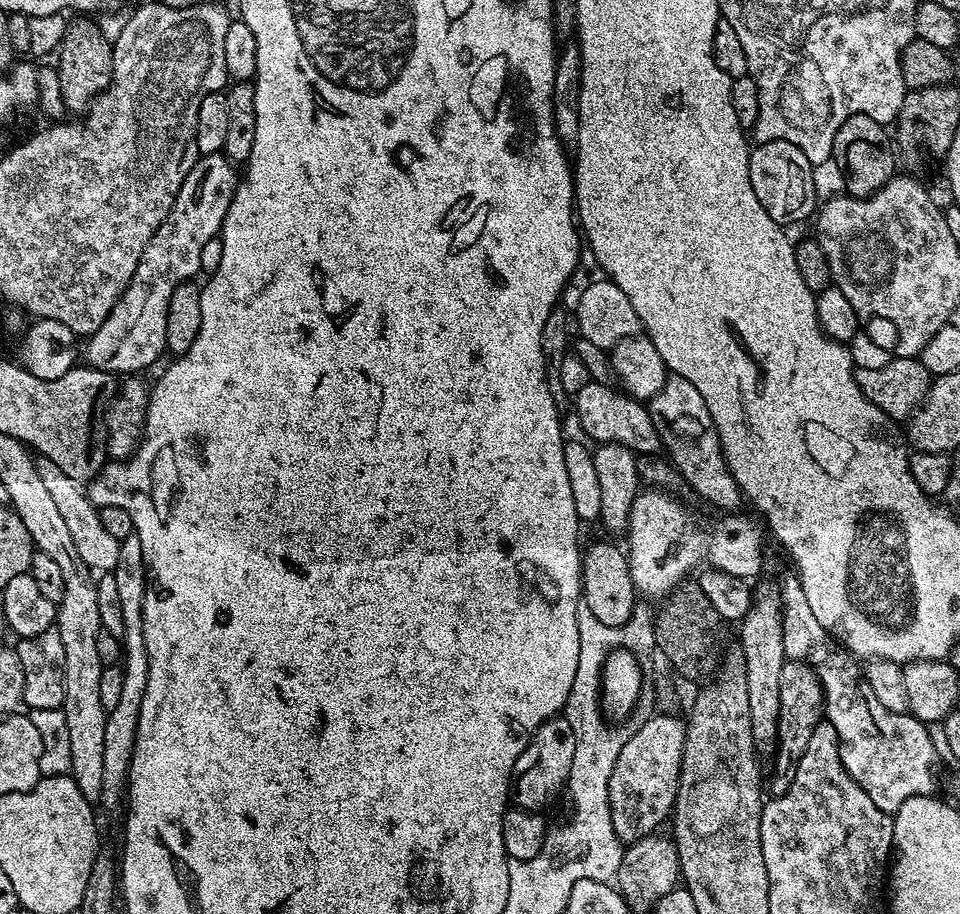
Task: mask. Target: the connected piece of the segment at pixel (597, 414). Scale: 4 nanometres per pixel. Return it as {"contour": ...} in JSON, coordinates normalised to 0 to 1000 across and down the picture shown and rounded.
{"contour":[[[617,415],[610,422],[606,422],[606,427],[602,427],[598,435],[600,455],[604,458],[605,470],[614,477],[611,480],[621,481],[622,487],[648,486],[664,497],[683,493],[686,496],[690,490],[688,476],[679,465],[679,455],[674,445],[668,439],[638,423],[636,419],[625,420]]]}

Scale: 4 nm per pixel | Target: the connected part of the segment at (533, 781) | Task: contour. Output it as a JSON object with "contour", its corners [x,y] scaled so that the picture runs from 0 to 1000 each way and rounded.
{"contour":[[[580,781],[574,783],[552,807],[548,821],[540,825],[540,834],[535,834],[535,842],[531,854],[531,875],[539,885],[550,888],[567,886],[567,883],[582,869],[589,865],[594,834],[598,834],[598,799],[594,794],[591,783]]]}

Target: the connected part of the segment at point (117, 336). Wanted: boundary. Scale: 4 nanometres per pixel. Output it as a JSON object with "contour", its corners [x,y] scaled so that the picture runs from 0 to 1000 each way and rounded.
{"contour":[[[232,167],[208,171],[204,181],[194,190],[194,199],[190,199],[190,208],[185,208],[181,225],[177,234],[165,247],[165,252],[152,265],[148,274],[148,282],[135,304],[133,315],[122,328],[121,334],[115,339],[110,352],[102,357],[102,361],[91,369],[88,381],[88,389],[91,402],[100,403],[104,407],[116,407],[118,409],[146,409],[149,403],[154,403],[167,388],[173,385],[173,339],[177,335],[177,322],[188,311],[195,311],[201,304],[209,301],[208,288],[210,287],[210,272],[215,265],[226,261],[229,252],[233,247],[235,230],[246,211],[248,200],[248,188],[245,188],[243,176],[239,175]]]}

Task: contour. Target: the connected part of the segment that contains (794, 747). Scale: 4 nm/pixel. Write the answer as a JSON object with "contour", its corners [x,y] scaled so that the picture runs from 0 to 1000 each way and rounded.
{"contour":[[[818,721],[815,729],[815,742],[810,742],[810,803],[808,804],[808,822],[804,836],[804,871],[819,869],[823,856],[827,856],[827,847],[831,834],[835,834],[835,825],[840,825],[840,816],[844,816],[844,803],[848,803],[848,794],[856,791],[858,777],[858,756],[854,743],[847,737],[841,726],[829,722]]]}

